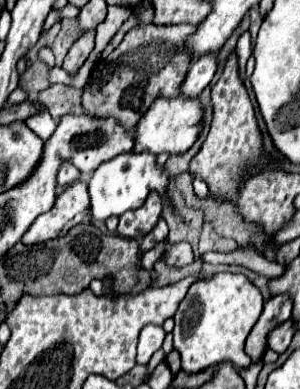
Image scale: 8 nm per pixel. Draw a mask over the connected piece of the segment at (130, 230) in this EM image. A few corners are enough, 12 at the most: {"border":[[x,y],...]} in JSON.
{"border":[[149,193],[145,205],[119,217],[117,233],[141,239],[159,221],[163,201]]}

